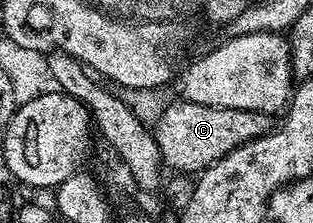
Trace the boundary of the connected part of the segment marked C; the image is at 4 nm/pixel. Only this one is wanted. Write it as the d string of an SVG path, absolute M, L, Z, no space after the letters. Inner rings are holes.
M184 100L176 101L166 105L164 114L153 127L164 167L172 166L175 172L202 172L217 160L221 160L221 156L233 152L233 148L260 138L273 128L273 118L269 114L237 108L207 107Z

